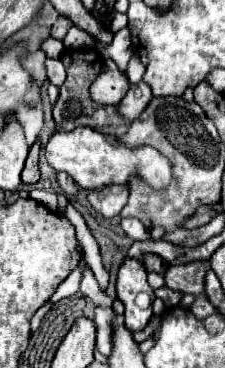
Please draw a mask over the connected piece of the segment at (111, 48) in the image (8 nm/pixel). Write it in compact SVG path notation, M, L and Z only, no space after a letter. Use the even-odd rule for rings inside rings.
M122 28L118 34L114 34L114 40L112 44L108 44L108 48L100 48L102 56L104 58L112 58L120 72L126 72L126 66L128 66L128 60L132 56L132 44L130 44L130 30L128 28Z

